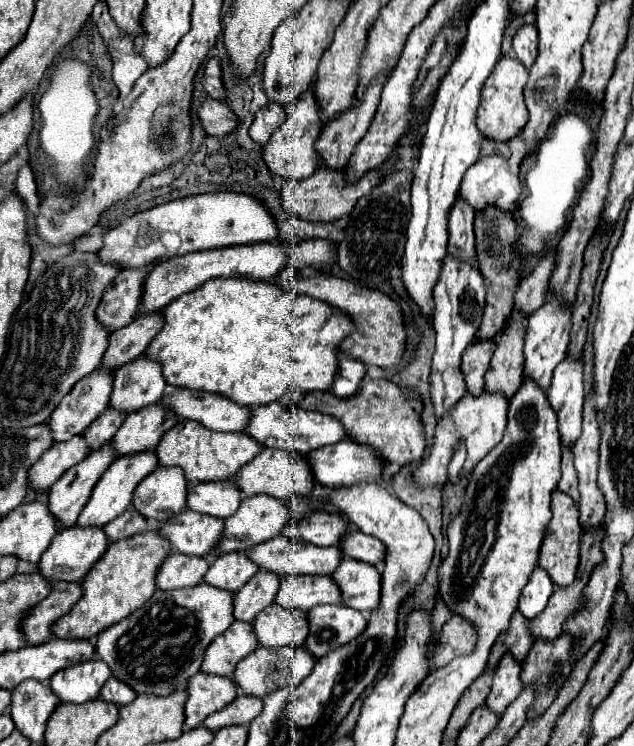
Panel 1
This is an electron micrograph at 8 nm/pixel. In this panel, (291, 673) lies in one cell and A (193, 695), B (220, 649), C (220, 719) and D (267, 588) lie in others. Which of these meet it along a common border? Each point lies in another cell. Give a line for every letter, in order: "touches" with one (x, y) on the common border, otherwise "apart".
A: touches (234, 684)
B: touches (240, 660)
C: touches (250, 695)
D: apart

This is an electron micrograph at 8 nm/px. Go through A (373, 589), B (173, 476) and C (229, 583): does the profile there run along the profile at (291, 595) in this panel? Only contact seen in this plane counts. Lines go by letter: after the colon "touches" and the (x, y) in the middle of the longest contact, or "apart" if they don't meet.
A: touches (338, 587)
B: apart
C: apart

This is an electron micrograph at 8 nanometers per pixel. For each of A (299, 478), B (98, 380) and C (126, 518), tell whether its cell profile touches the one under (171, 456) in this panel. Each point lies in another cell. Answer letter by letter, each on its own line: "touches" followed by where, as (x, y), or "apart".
A: touches (247, 463)
B: apart
C: apart

